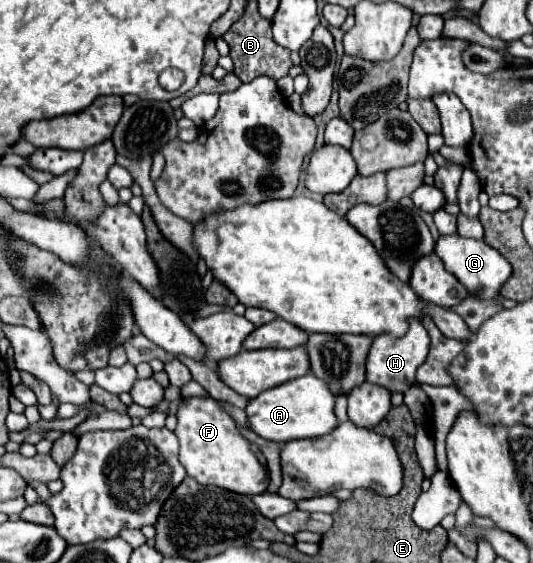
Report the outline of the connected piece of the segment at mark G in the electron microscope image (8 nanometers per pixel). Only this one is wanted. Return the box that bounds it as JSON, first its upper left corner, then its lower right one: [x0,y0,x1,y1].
[434,235,512,301]

